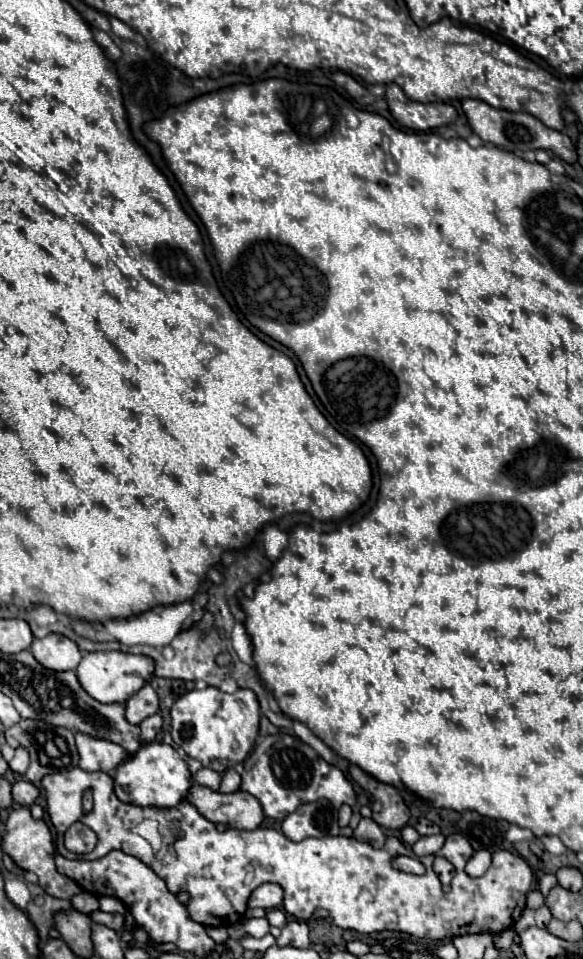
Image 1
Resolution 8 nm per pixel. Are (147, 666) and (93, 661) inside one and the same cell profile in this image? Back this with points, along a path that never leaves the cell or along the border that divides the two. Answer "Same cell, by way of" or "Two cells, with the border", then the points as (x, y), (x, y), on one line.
Same cell, by way of (126, 666), (106, 677)

